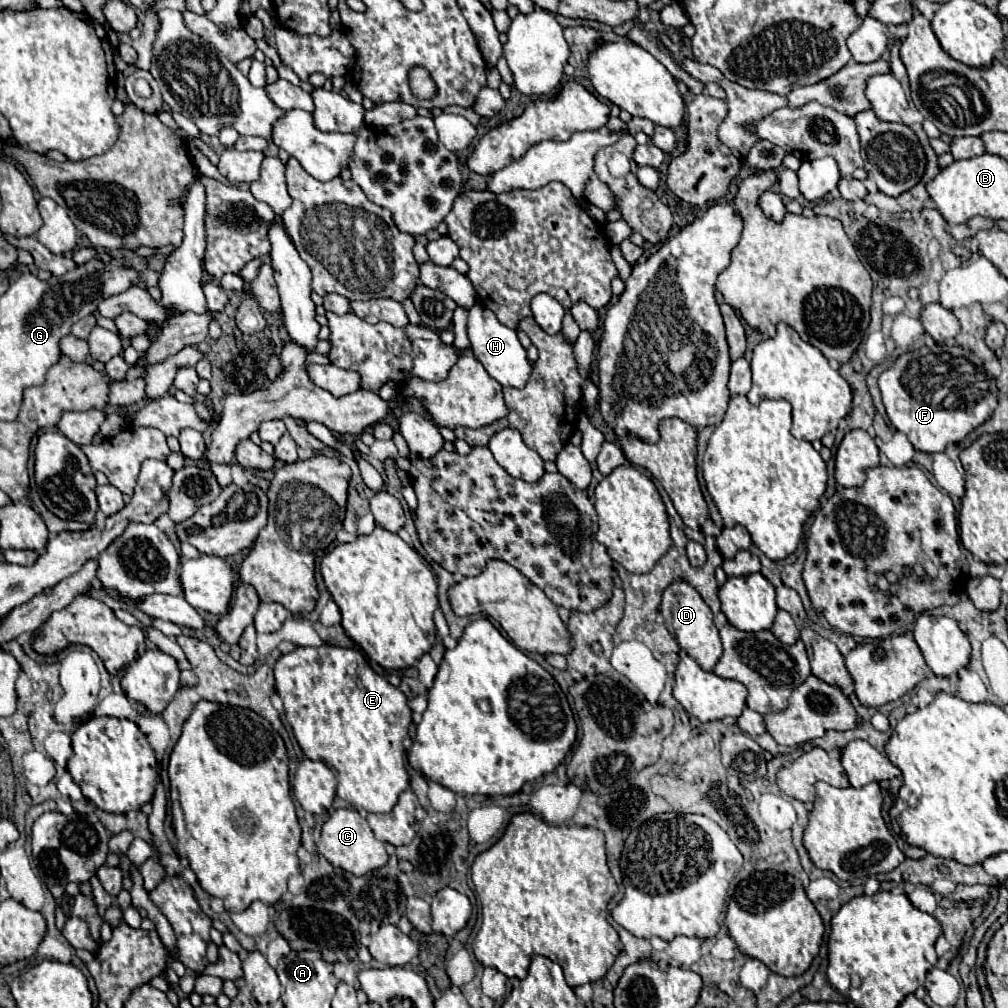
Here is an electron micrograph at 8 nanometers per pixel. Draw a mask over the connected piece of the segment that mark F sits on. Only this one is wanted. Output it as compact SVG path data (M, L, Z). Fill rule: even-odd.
M936 345L934 349L922 347L918 351L904 353L894 361L890 369L880 375L878 387L882 391L882 401L890 423L908 437L916 451L924 453L940 453L948 443L962 441L970 431L980 427L998 405L998 389L994 379L986 375L982 361L972 351L962 347Z

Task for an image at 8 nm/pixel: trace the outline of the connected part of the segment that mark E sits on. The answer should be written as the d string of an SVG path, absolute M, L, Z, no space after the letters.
M322 645L296 647L274 665L276 693L280 695L286 719L302 753L312 761L322 761L338 775L338 797L368 813L390 813L402 791L408 789L408 773L404 769L404 737L412 723L412 711L406 695L380 677L358 649Z

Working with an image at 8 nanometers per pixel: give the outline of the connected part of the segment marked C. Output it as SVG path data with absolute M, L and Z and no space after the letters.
M336 809L322 827L322 837L318 841L318 853L324 855L334 867L362 877L364 873L384 867L388 863L388 853L384 843L378 841L368 825L368 821L356 809Z

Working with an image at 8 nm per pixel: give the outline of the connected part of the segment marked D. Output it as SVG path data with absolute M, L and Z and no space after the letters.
M674 581L666 587L662 595L660 613L664 617L666 629L672 633L672 637L678 641L680 649L686 651L704 671L712 671L718 659L722 657L722 641L718 635L718 629L712 621L712 611L700 597L700 593L686 581Z

